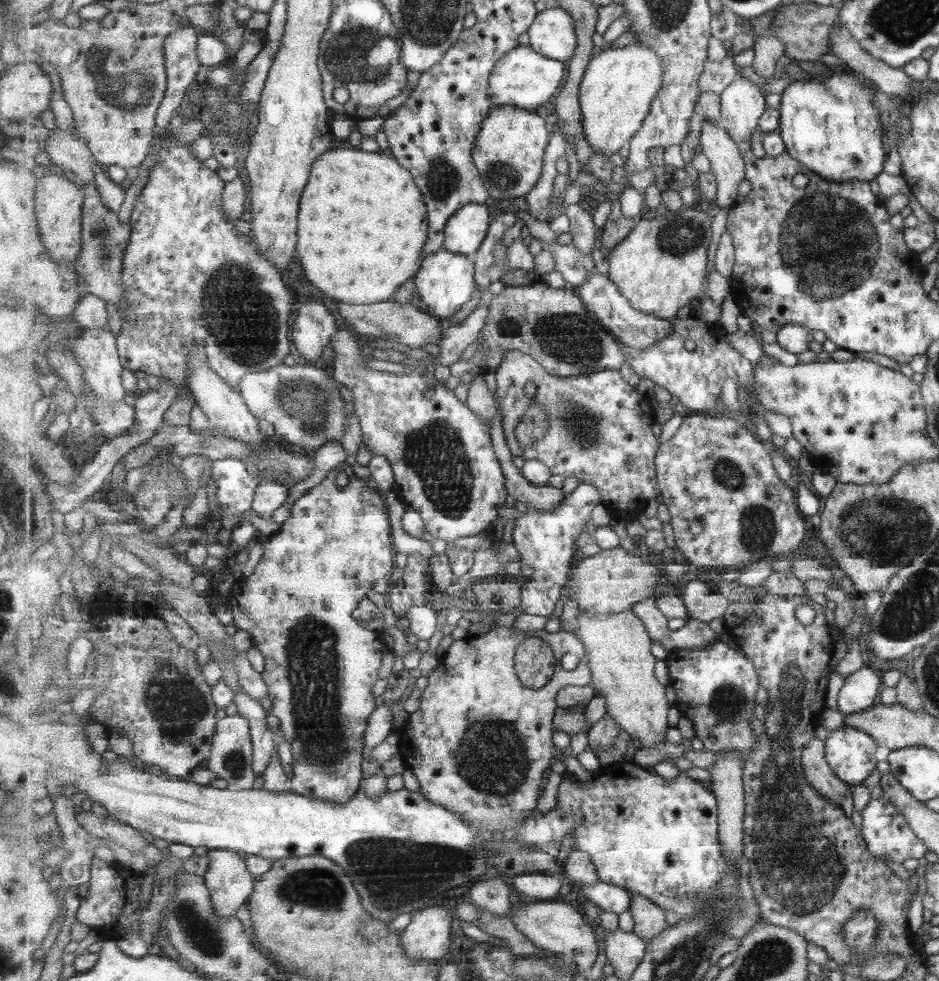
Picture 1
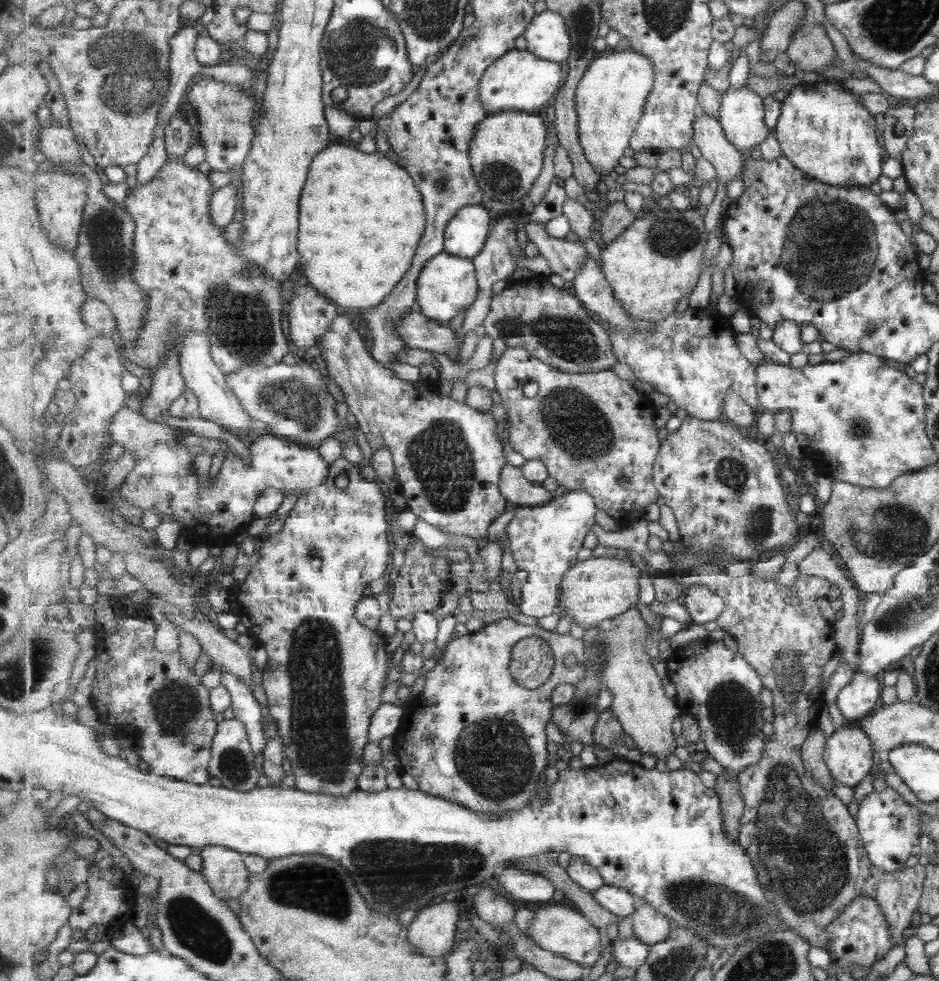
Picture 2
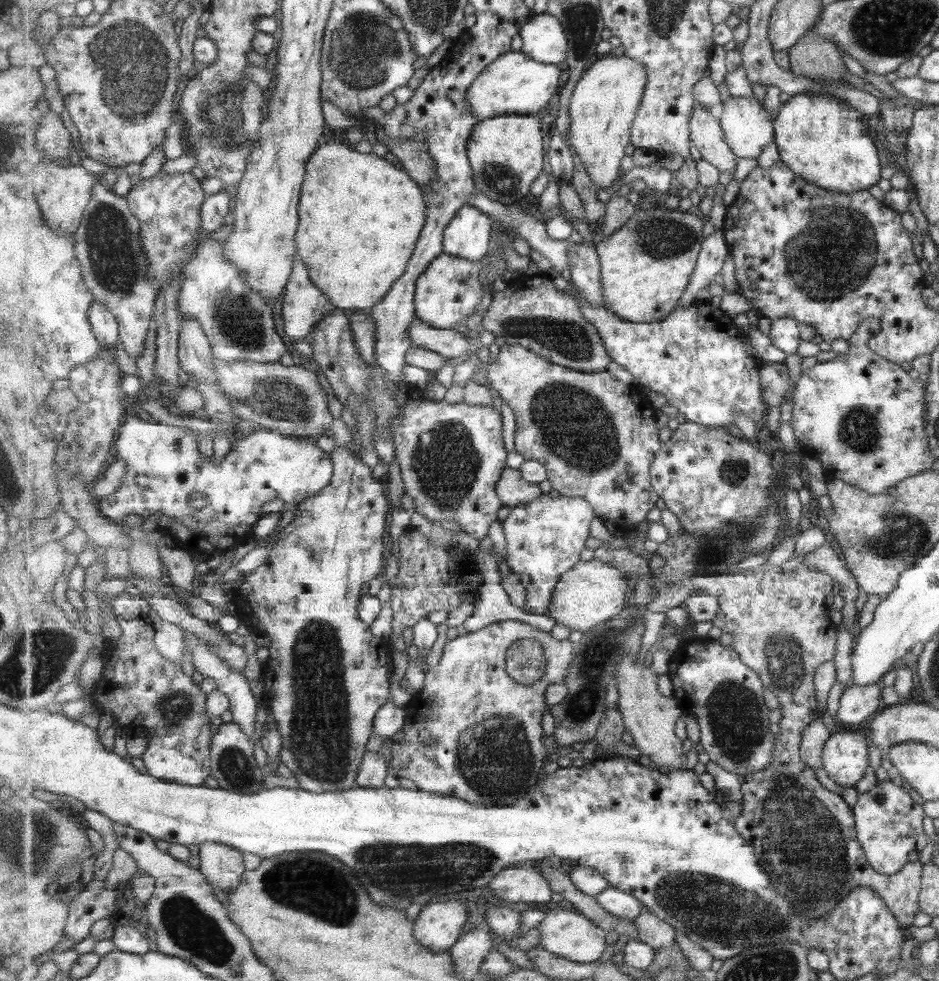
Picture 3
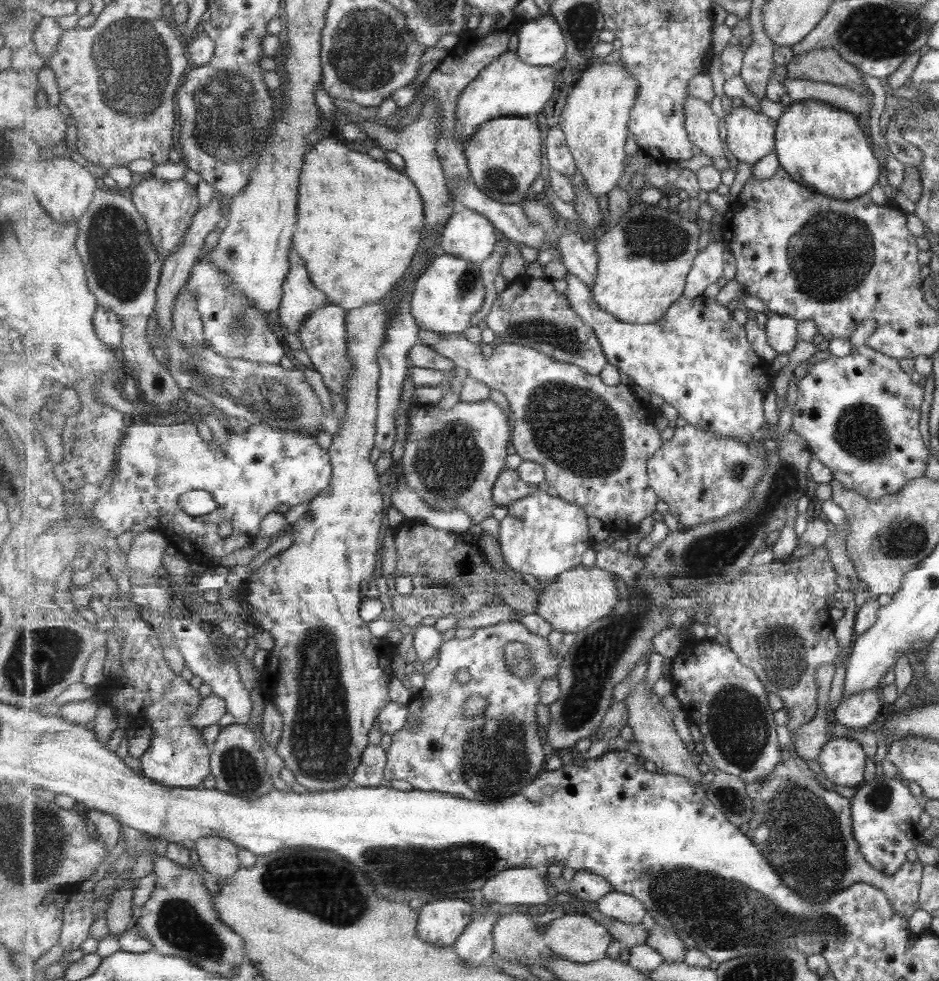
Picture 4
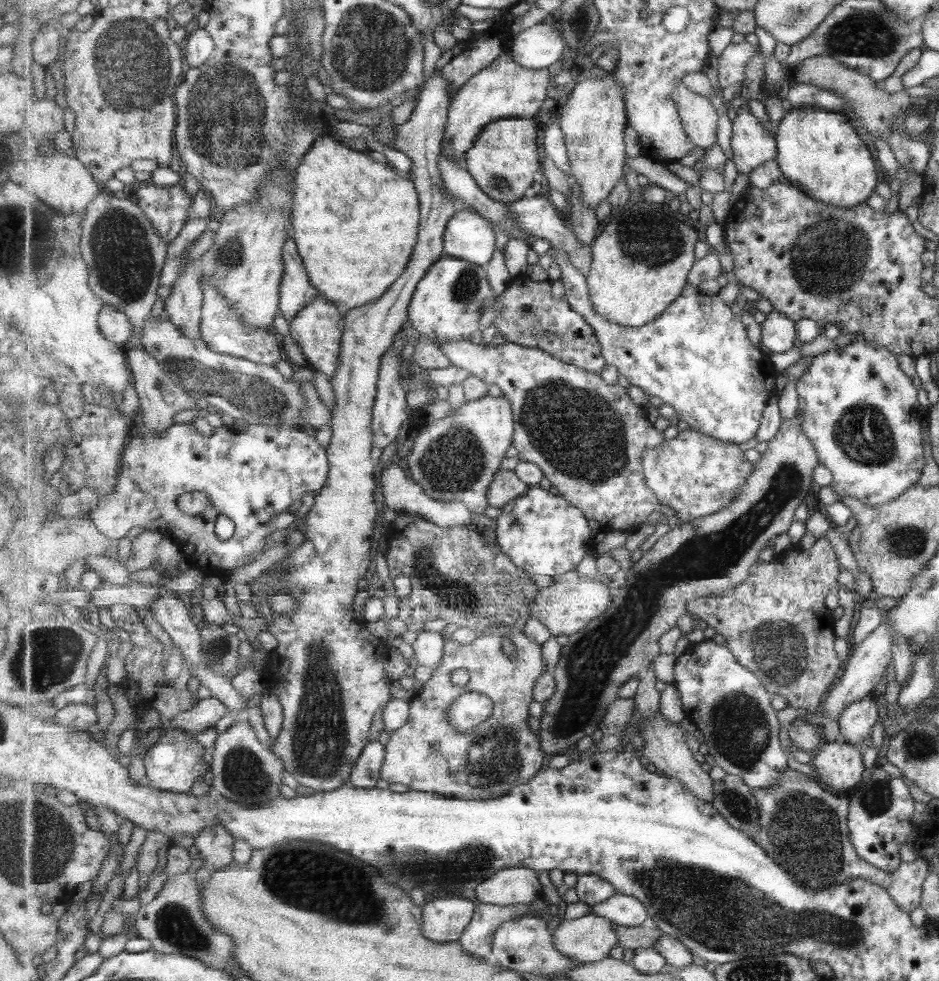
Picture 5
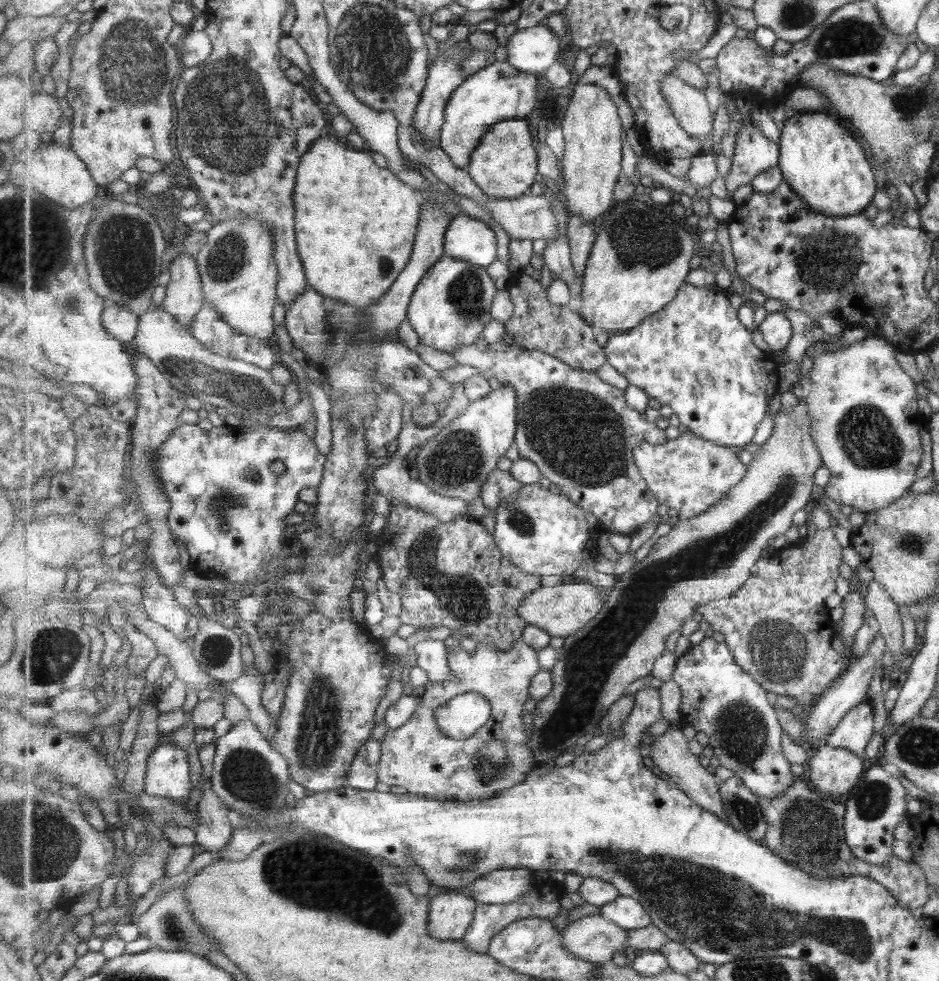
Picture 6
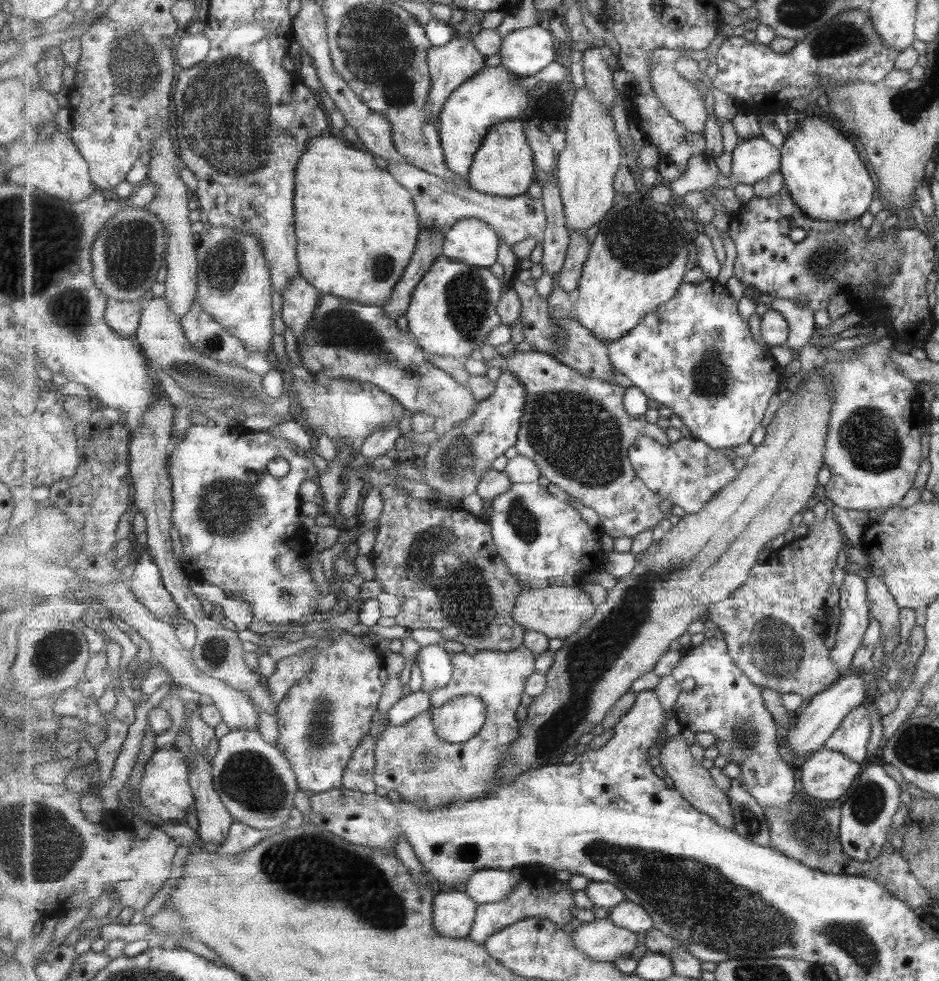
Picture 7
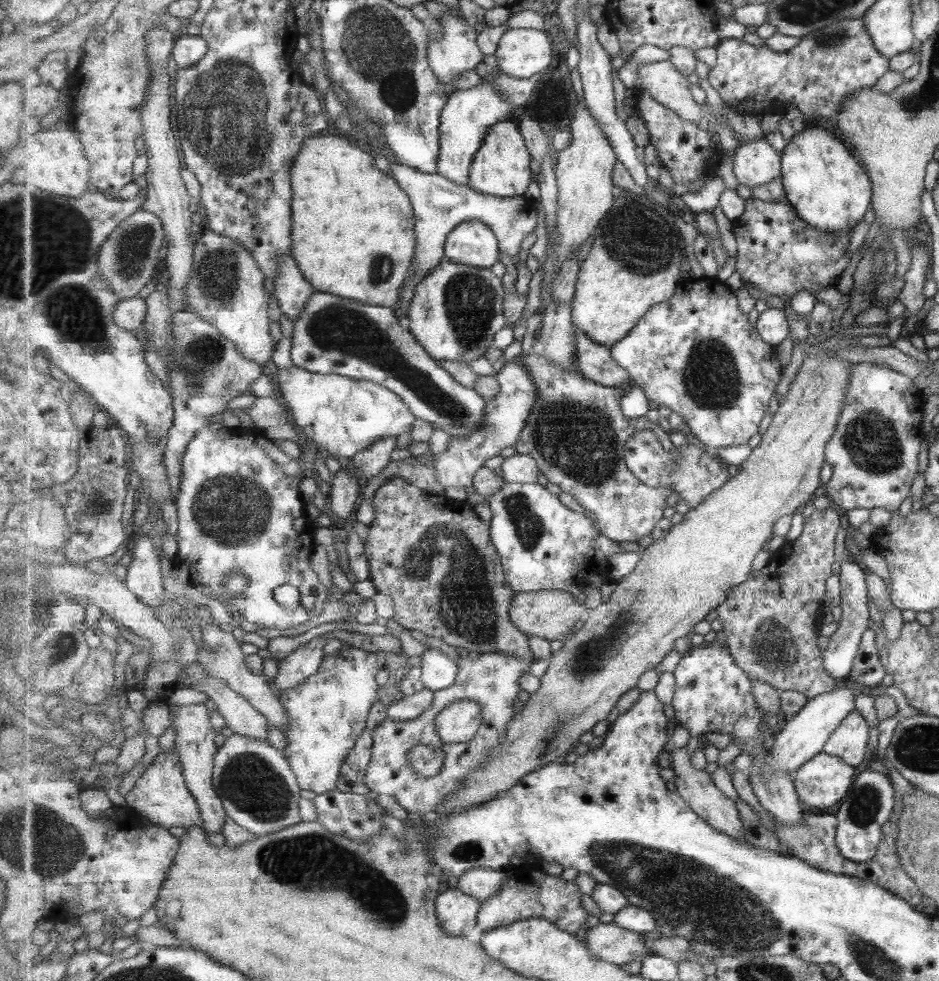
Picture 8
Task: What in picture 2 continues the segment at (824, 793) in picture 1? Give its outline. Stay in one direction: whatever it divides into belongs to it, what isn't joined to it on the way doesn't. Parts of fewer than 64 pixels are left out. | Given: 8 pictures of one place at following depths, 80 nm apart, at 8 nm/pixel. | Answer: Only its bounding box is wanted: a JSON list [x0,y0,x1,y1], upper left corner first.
[802,729,834,791]

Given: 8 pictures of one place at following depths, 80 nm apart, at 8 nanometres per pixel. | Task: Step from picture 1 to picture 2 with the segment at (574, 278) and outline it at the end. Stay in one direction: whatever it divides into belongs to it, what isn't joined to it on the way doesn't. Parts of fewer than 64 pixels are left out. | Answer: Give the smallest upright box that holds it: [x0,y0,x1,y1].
[524,222,590,283]

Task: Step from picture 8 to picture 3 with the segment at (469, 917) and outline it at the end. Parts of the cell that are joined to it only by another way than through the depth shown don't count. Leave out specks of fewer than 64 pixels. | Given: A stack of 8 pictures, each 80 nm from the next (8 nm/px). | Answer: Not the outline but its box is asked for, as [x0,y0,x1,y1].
[415,897,469,953]

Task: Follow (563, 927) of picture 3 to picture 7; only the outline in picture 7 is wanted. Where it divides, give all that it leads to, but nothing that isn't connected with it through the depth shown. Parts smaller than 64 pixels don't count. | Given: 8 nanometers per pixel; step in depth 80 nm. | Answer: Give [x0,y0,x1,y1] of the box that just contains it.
[570,917,642,963]

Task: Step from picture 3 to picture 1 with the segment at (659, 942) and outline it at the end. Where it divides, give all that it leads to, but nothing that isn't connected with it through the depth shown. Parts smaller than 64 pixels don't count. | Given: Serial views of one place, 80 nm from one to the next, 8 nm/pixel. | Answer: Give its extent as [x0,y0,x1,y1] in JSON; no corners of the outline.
[631,893,668,942]

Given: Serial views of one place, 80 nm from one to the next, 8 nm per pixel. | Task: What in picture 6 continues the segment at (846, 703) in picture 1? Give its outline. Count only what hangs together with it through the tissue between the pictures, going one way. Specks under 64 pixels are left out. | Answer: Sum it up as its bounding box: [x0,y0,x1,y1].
[823,702,873,756]

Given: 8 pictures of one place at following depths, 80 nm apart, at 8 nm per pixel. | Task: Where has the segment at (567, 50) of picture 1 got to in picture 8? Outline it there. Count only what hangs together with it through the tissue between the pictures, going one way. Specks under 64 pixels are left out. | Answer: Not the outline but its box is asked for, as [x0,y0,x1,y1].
[494,29,553,78]

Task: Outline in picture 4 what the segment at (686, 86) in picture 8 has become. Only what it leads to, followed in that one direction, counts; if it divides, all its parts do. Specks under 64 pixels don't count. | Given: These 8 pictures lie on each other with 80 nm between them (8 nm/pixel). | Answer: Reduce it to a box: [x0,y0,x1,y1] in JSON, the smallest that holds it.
[686,96,735,172]

